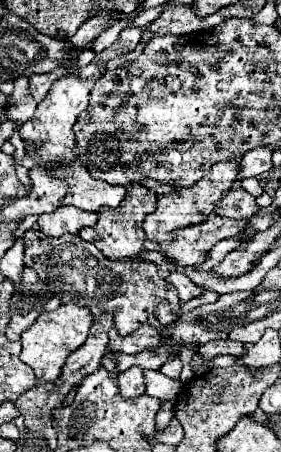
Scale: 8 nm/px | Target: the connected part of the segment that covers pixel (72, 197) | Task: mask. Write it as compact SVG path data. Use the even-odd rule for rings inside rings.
M67 162L57 176L65 178L69 184L67 198L61 200L61 204L73 204L81 210L93 210L99 212L103 206L117 208L127 192L125 186L111 186L107 182L95 182L91 184L89 172L83 172L83 168L77 168L75 172L75 162Z

